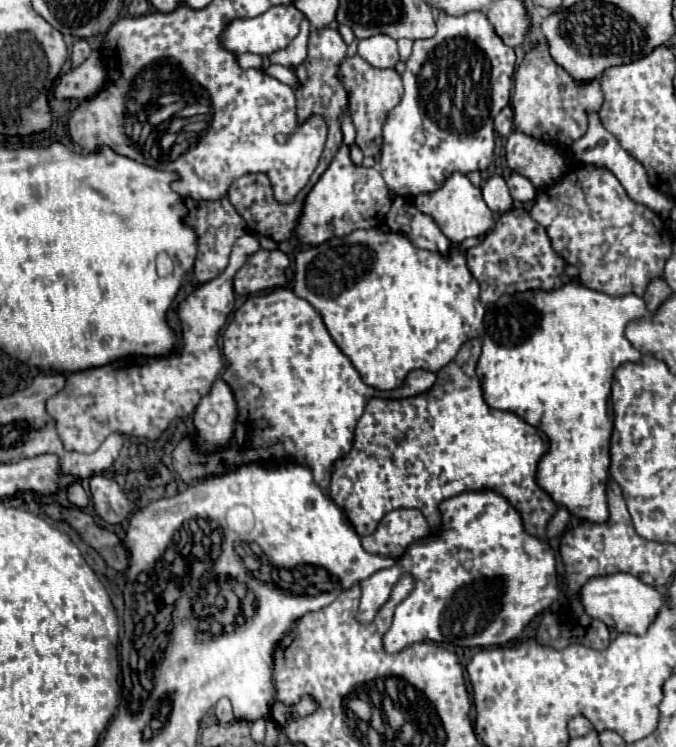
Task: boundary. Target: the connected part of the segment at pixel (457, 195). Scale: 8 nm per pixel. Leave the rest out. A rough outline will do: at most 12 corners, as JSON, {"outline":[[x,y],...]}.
{"outline":[[466,175],[418,195],[450,243],[482,237],[494,215]]}

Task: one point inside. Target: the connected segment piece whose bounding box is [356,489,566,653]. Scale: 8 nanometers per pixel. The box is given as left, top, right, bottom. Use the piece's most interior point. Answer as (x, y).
(478, 581)

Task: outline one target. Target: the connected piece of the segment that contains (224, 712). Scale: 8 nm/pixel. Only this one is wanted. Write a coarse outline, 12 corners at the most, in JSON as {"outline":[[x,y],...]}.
{"outline":[[226,697],[216,703],[216,717],[222,725],[234,721],[232,705]]}

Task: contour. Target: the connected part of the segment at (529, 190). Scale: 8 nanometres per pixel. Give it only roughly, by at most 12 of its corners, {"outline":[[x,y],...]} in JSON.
{"outline":[[512,173],[508,189],[512,199],[526,203],[536,197],[530,179]]}

